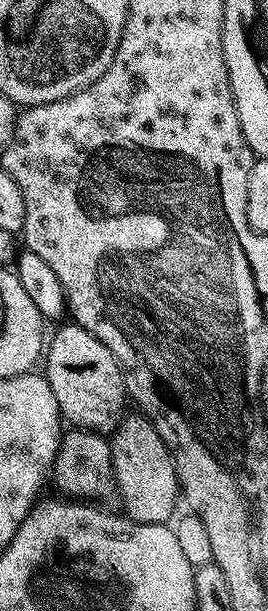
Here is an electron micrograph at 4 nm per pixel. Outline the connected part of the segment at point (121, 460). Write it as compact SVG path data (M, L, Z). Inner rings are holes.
M142 414L124 415L119 427L110 433L111 457L113 458L113 474L115 475L115 492L123 499L122 511L128 520L138 524L167 524L170 516L176 515L175 503L180 503L179 475L175 472L175 464L171 461L171 451L165 446L161 434Z

